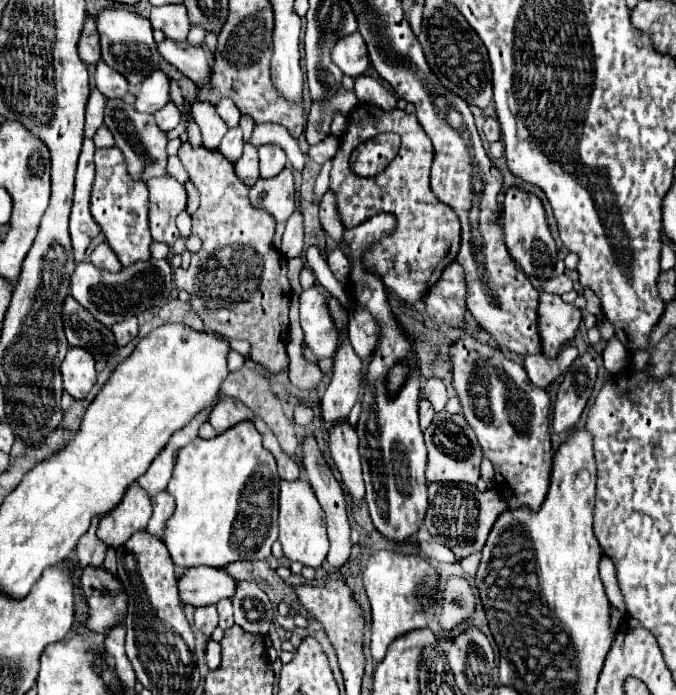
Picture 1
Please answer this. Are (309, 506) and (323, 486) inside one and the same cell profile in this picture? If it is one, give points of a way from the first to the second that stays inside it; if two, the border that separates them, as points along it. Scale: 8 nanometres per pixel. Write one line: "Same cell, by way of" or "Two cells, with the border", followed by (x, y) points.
Two cells, with the border (303, 477), (303, 479), (306, 479), (311, 484), (324, 511), (324, 520), (326, 521), (330, 543), (326, 560)

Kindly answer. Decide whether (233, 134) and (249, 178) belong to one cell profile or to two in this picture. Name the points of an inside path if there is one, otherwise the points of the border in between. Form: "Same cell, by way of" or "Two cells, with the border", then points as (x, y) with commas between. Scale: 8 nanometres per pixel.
Two cells, with the border (234, 164), (235, 161), (237, 161), (237, 159), (239, 159), (239, 157), (241, 157), (241, 155), (243, 154), (244, 143)

